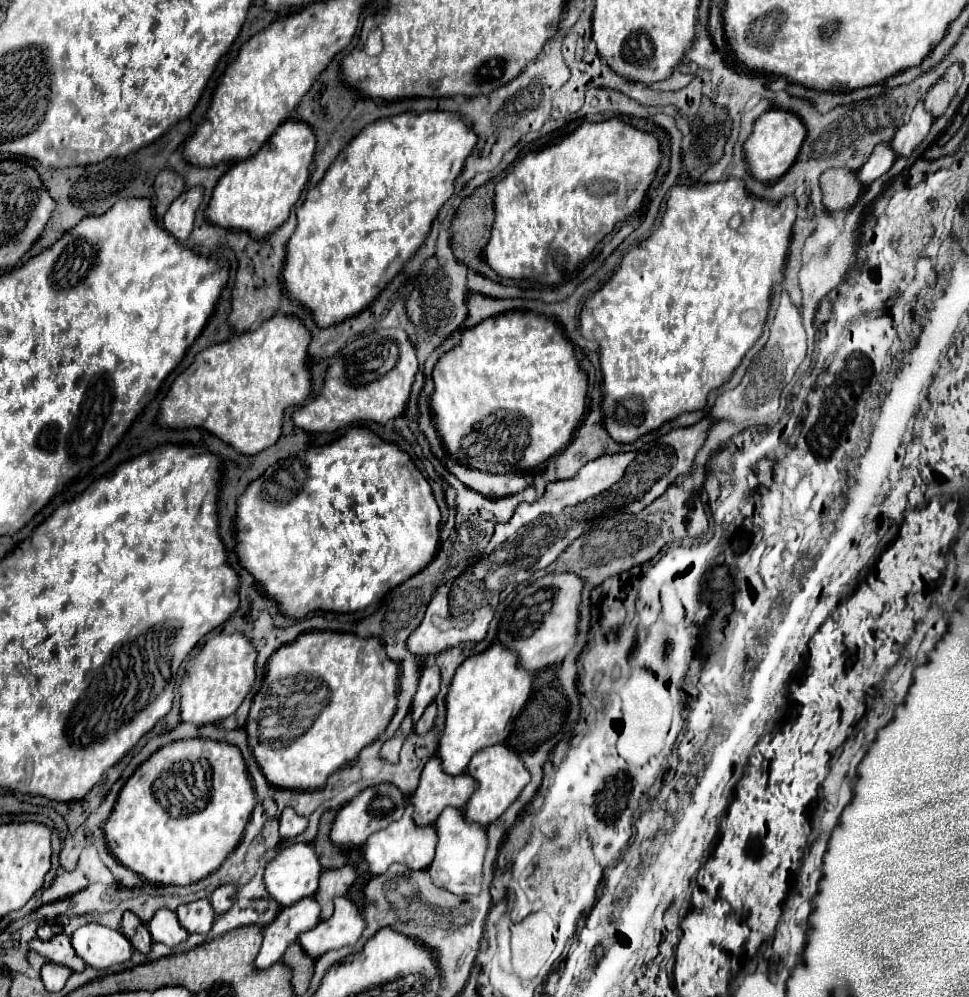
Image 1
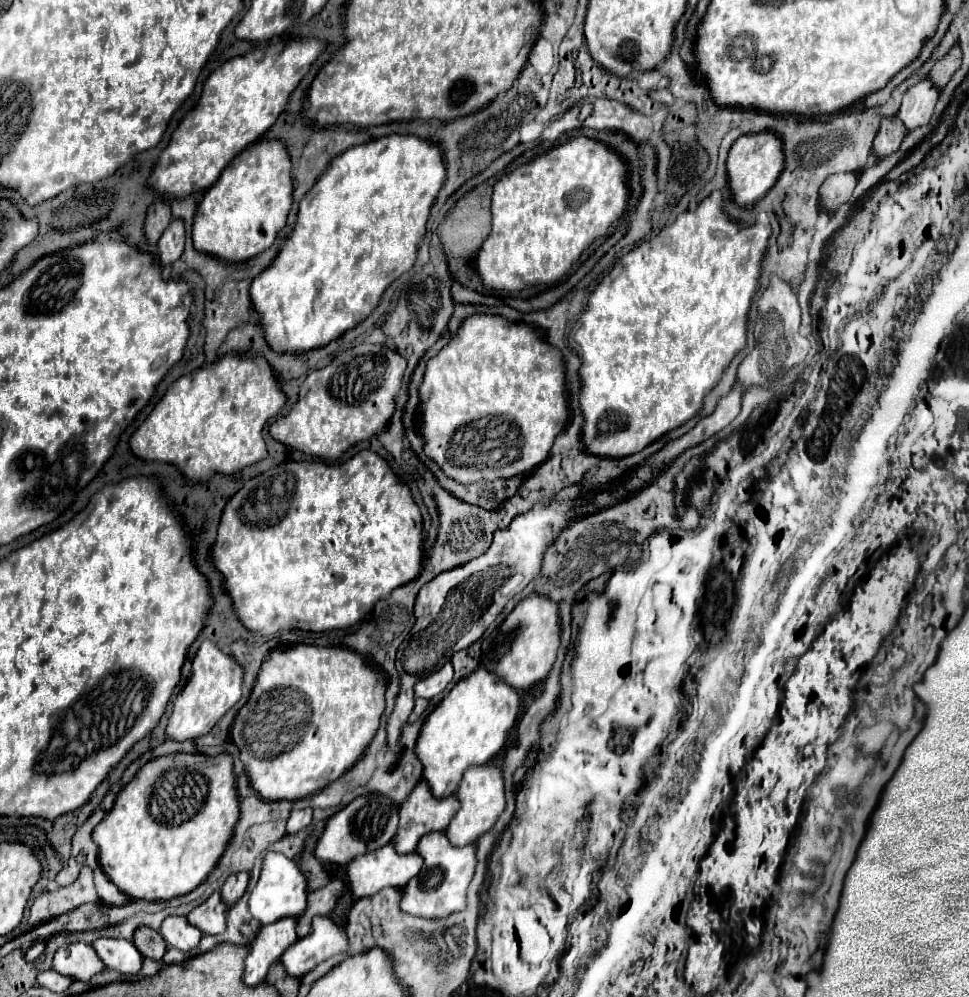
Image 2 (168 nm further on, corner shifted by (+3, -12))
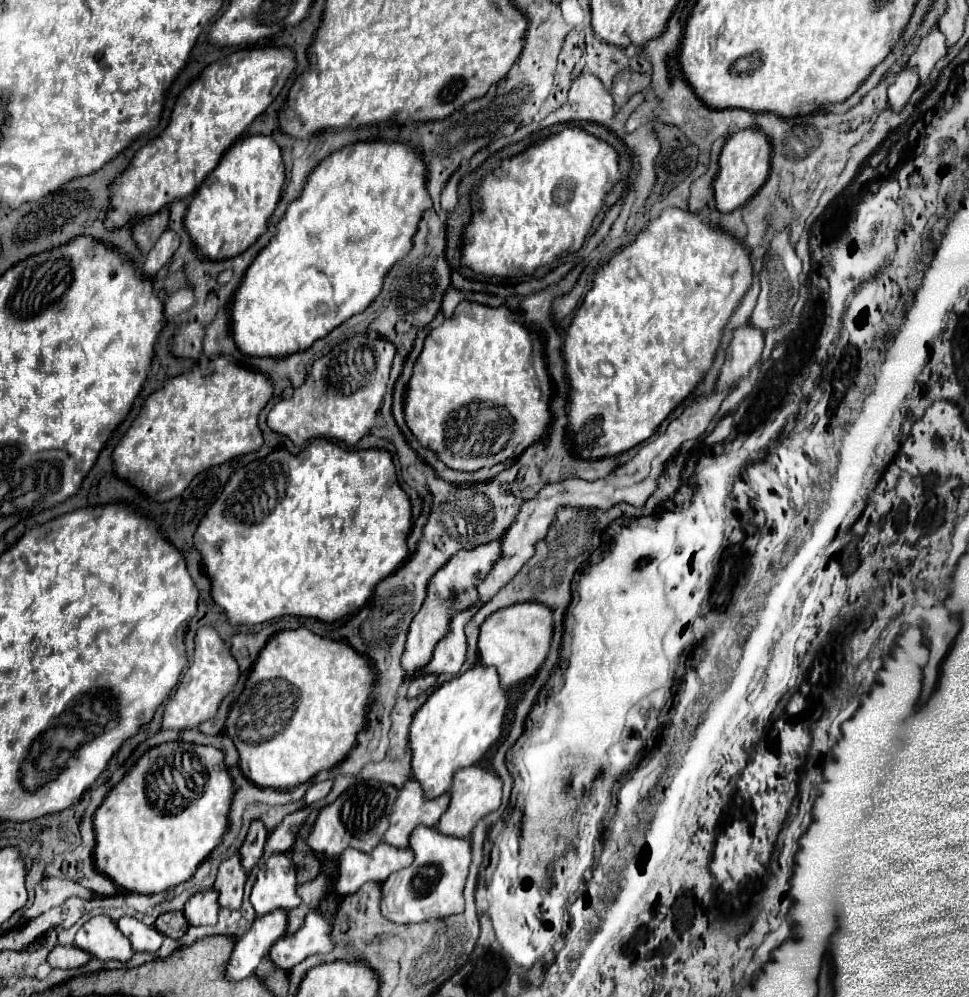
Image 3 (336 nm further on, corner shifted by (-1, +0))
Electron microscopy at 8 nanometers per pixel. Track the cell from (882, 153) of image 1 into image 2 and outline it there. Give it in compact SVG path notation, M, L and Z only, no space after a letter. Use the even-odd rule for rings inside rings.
M898 115L882 117L878 135L874 139L874 153L876 153L876 157L882 159L882 157L894 153L900 147L900 143L902 143L904 137L906 137L906 127L898 119Z

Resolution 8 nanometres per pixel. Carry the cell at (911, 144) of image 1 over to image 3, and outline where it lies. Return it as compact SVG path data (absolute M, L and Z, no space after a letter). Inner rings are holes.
M932 29L932 33L920 41L920 47L918 47L918 51L910 57L908 67L918 73L922 87L926 87L926 85L930 83L930 71L934 69L934 65L936 65L946 53L948 53L948 49L946 49L944 35L942 35L938 29Z

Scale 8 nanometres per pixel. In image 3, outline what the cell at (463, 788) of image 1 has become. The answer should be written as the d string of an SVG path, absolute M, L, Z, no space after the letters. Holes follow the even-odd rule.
M408 779L394 803L390 827L384 835L384 841L400 849L408 847L410 833L414 831L414 827L416 825L434 827L440 821L440 817L446 813L450 805L448 799L450 799L448 793L436 799L424 799L422 787L418 785L418 781Z

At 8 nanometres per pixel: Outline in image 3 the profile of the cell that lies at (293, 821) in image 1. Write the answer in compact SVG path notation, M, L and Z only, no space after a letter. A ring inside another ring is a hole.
M332 781L314 783L314 785L312 785L312 787L306 791L306 795L304 795L304 805L312 805L314 801L320 801L320 799L324 799L324 797L328 795L330 787L332 787Z

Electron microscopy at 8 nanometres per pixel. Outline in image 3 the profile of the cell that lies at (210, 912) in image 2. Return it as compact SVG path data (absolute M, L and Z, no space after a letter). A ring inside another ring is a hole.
M234 855L220 863L214 889L218 889L218 905L226 909L240 909L246 883L246 871L240 865L240 857Z

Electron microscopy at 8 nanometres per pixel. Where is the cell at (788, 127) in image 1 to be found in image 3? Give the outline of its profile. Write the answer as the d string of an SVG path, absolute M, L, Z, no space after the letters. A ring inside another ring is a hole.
M742 129L734 133L720 153L720 171L712 183L716 207L722 213L730 213L742 207L766 183L768 175L770 175L770 141L766 141L766 133L758 129Z

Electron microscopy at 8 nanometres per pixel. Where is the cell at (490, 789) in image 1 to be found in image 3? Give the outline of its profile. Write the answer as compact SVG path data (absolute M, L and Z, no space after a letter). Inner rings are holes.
M476 765L464 767L454 775L454 781L450 787L450 807L448 807L446 815L442 815L442 819L438 821L436 829L442 831L444 835L470 839L474 825L482 817L494 813L500 807L500 797L502 797L502 781L494 771L488 771L488 769L482 769Z

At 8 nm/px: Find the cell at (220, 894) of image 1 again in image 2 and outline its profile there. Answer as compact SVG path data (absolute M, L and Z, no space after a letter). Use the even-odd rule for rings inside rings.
M234 873L226 879L226 883L222 885L222 897L226 897L226 903L232 905L234 901L238 901L244 895L248 879L250 879L248 873Z

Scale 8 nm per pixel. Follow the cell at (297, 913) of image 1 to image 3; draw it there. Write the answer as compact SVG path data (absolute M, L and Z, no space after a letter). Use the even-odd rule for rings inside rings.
M276 909L262 917L256 917L252 929L236 941L230 963L226 967L226 975L232 981L248 979L264 955L268 955L270 947L286 935L286 911Z

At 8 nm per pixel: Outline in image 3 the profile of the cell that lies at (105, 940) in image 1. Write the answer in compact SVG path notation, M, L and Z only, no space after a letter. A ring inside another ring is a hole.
M122 917L120 921L116 921L116 925L118 925L118 931L128 937L132 949L138 951L138 953L144 953L144 951L152 951L154 953L162 945L164 937L154 927L148 927L144 923L140 923L138 919Z

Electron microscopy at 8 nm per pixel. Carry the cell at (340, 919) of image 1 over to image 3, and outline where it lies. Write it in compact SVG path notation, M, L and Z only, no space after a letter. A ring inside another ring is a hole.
M310 911L304 925L290 937L282 937L270 949L270 959L276 967L290 971L294 965L316 953L330 953L334 949L332 923L324 919L322 913Z

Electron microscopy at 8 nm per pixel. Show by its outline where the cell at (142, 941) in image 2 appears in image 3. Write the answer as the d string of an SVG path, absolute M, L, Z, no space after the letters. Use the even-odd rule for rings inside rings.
M178 911L178 913L164 913L156 919L154 927L158 927L158 933L162 933L164 937L172 937L172 939L180 939L186 929L188 929L188 923L184 919L184 915Z

